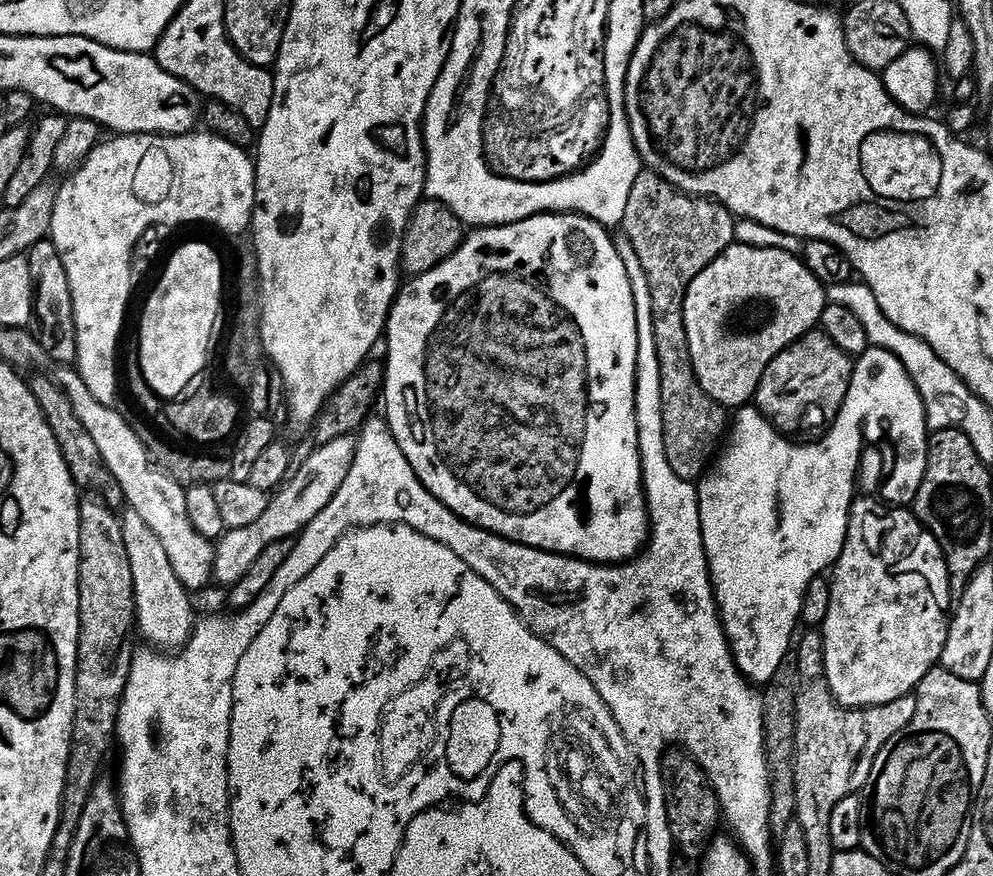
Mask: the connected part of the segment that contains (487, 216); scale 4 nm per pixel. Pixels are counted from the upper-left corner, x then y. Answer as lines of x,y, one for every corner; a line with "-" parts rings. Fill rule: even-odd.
618,126
606,130
608,140
604,156
592,160
588,172
580,172
576,180
556,180
556,184
524,184
512,176
500,175
488,179
488,196
456,196
452,213
465,226
478,228
499,228
501,224
517,224
532,216
545,214
579,214
605,226
623,225
626,208
634,182
641,174
640,156
632,139
631,129
623,131
-
472,224
472,225
471,225

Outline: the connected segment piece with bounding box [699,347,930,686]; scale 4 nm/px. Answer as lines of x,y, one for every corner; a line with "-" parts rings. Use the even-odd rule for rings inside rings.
869,347
867,352
863,352
855,361
854,366
857,368
872,368
872,372
876,372
876,376
880,376
880,380
852,380
850,382
850,390
846,394
846,402
841,406
836,419
832,421
827,429
825,438
821,444
812,444
816,442
808,442
805,448
799,448
796,442
793,442
787,435
776,431
772,423
766,419
764,413
755,406
745,406
735,413
736,421
731,421
730,432
732,428
732,445
728,448
728,453
724,457
721,455
715,461
714,467
711,469
716,474
710,475
709,480
705,475
704,478
708,482
705,484
703,480
699,484
704,488
704,517
700,519
700,529
702,530
702,538
704,539
704,553
707,555
712,552
712,558
708,561
708,571
716,568
716,573
712,575
713,588
720,584
720,595
716,598
717,608
719,609
720,623
724,626
724,634
728,637
728,643
732,649
732,658
739,668
741,676
745,680
756,686
768,686
773,683
772,680
780,672
780,667
784,664
784,659
788,656
788,647
792,644
792,635
796,632
796,623
800,620
800,615
804,612
804,595
808,592
808,587
816,580
819,572
827,573
829,569
835,565
845,551
844,544
848,540
848,526
850,517
853,515
852,499
856,496
856,475
860,472
860,459
864,456
864,447
867,444
872,446
880,446
880,436
892,436
892,443
896,444
896,456
900,456
900,464
893,466
896,469
896,476
886,476
884,483
884,496
888,500
901,500
902,503
911,505
916,499
918,490
922,486
922,478
926,470
926,462
928,461
928,441
930,439
930,429
928,426
928,418
924,411
924,400
920,397
920,392
916,388
912,375
908,373
902,366
902,362
892,352
887,352
881,348
-
788,495
792,495
792,500
796,504
800,504
800,508
796,508
793,512
776,512
780,508
780,500
784,500

